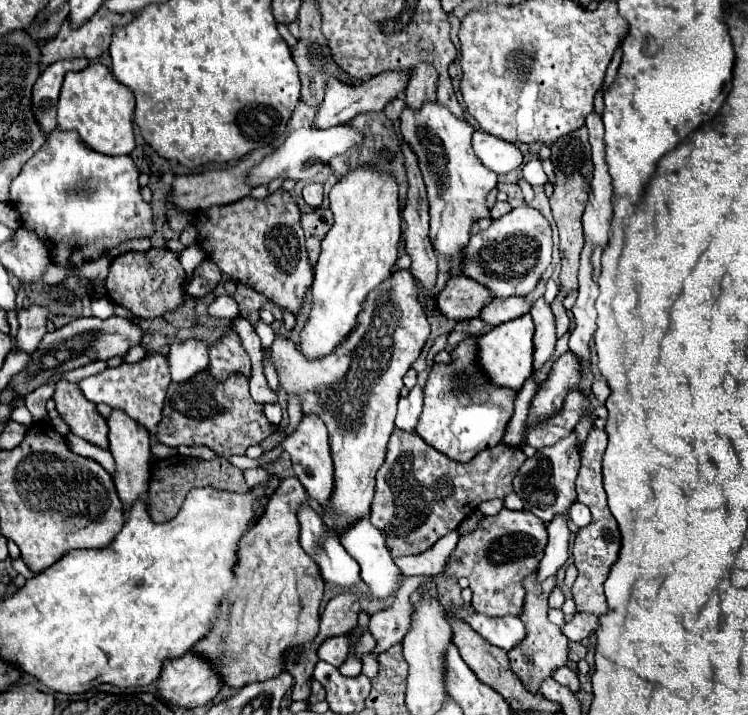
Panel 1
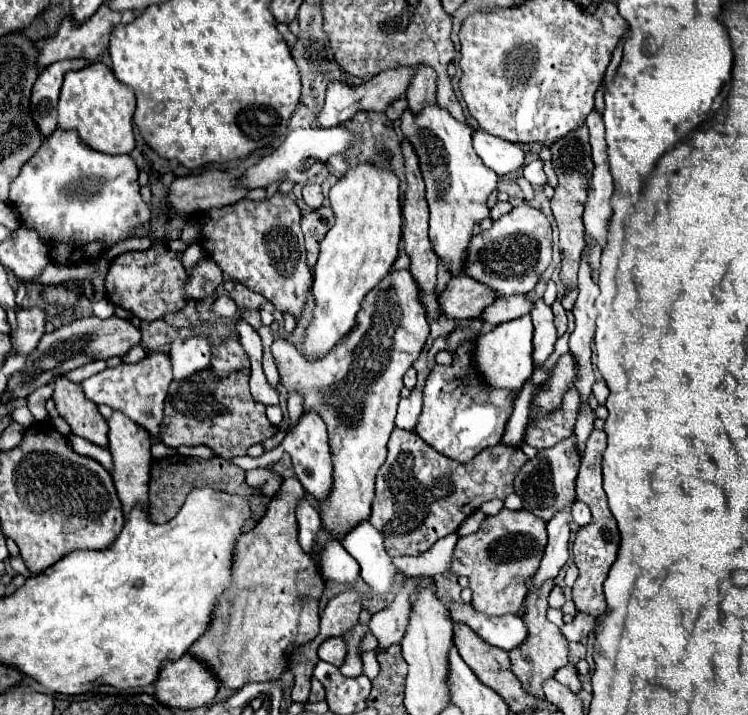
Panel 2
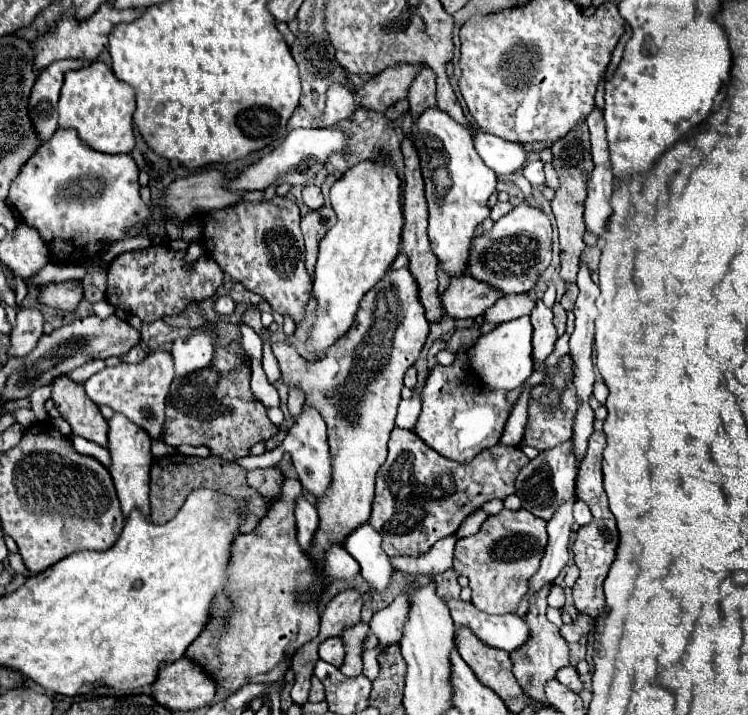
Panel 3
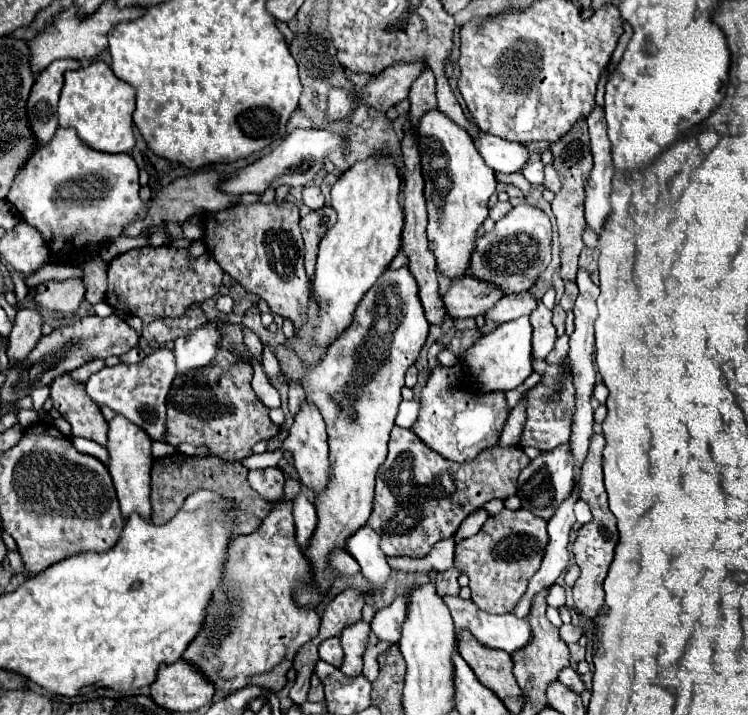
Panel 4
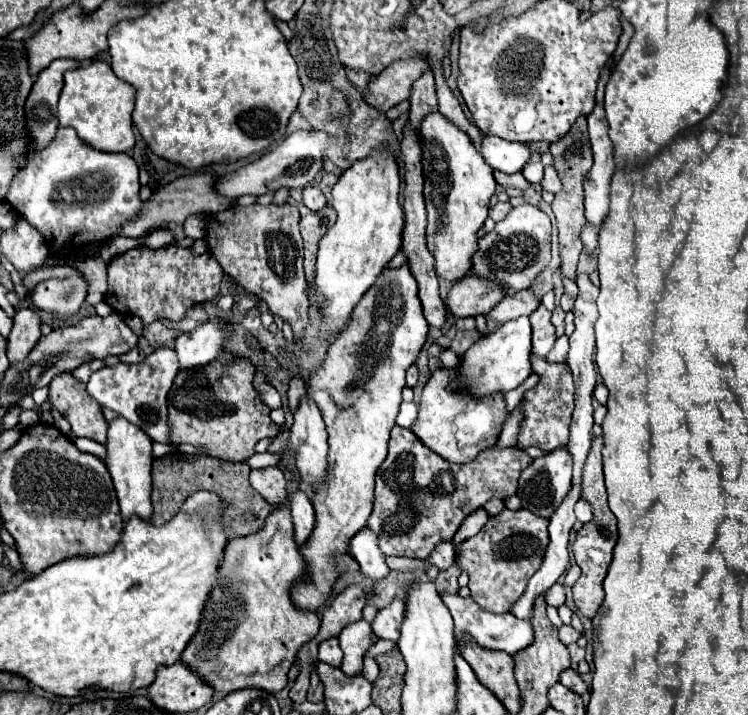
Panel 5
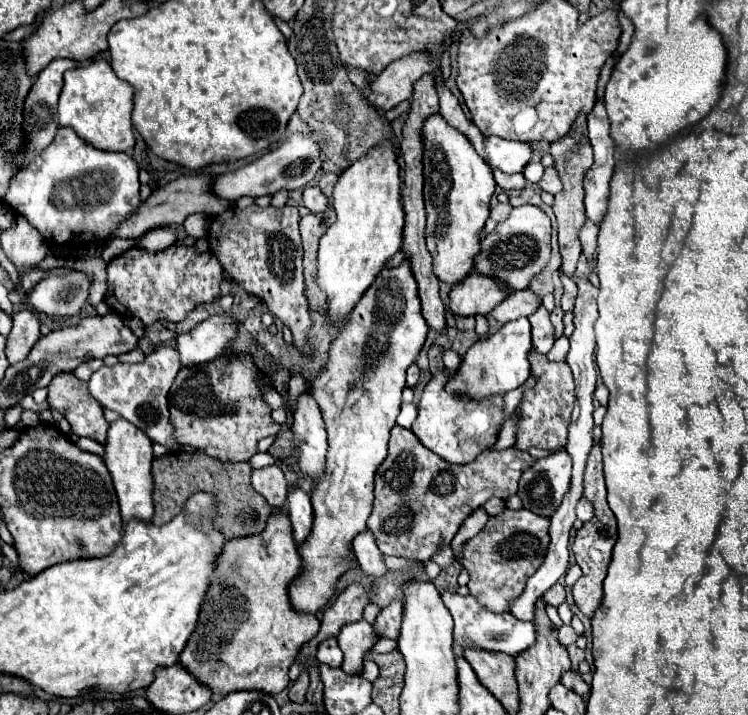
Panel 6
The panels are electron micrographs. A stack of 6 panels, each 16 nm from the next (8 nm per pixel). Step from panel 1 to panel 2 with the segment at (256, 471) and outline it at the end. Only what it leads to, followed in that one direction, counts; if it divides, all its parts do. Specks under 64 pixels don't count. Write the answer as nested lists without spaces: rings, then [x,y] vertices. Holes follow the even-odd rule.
[[[256,468],[256,470],[246,470],[246,482],[252,488],[262,488],[264,486],[266,498],[270,498],[270,496],[276,494],[276,488],[280,488],[282,478],[276,472],[272,472],[272,470]]]

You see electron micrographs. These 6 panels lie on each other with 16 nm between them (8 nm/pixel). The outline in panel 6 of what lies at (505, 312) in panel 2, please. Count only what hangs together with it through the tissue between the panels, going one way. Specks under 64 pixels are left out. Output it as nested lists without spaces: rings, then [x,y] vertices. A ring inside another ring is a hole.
[[[524,290],[524,292],[512,292],[510,296],[506,296],[502,300],[502,304],[498,304],[488,318],[498,320],[500,324],[516,320],[520,316],[530,316],[538,306],[542,304],[542,300],[532,292],[532,290]]]

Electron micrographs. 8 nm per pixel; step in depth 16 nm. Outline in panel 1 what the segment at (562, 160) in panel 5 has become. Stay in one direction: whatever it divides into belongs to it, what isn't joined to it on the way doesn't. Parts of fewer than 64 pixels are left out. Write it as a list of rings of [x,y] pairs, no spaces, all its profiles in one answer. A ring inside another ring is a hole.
[[[580,128],[576,132],[570,132],[568,136],[562,136],[560,140],[556,140],[552,144],[552,156],[550,156],[552,164],[554,164],[554,174],[556,174],[556,182],[554,182],[554,194],[550,196],[550,208],[560,232],[560,254],[562,254],[562,270],[560,270],[560,292],[554,298],[552,312],[556,316],[556,336],[562,338],[568,332],[570,326],[570,318],[566,314],[566,308],[562,306],[564,298],[574,292],[578,288],[578,256],[584,244],[582,238],[582,212],[586,208],[588,202],[588,192],[590,192],[590,182],[592,182],[592,160],[590,160],[590,144],[588,144],[588,132],[586,128]]]

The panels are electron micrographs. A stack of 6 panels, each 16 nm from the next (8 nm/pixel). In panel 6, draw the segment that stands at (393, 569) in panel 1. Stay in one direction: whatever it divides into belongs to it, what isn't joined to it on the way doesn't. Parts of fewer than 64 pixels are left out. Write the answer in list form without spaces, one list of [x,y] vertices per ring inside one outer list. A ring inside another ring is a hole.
[[[364,530],[352,540],[352,554],[356,556],[362,572],[372,580],[386,576],[388,568],[384,564],[384,554],[380,552],[380,548],[376,548],[376,538],[372,536],[372,532]]]

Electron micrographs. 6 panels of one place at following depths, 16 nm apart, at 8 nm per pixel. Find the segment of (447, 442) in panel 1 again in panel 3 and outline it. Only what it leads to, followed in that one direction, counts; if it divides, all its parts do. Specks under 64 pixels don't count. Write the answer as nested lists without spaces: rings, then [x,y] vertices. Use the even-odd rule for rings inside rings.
[[[470,346],[456,352],[452,366],[436,364],[422,390],[422,412],[414,426],[414,432],[442,456],[468,462],[484,448],[492,448],[500,442],[504,424],[512,412],[508,390],[488,390],[478,380],[468,364]]]

